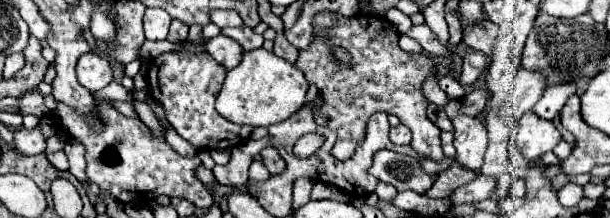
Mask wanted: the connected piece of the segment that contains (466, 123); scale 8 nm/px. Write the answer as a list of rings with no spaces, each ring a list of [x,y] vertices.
[[[451,99],[445,107],[447,115],[455,125],[455,149],[461,169],[479,171],[483,165],[483,155],[487,149],[487,129],[477,117],[459,115],[459,101]]]

